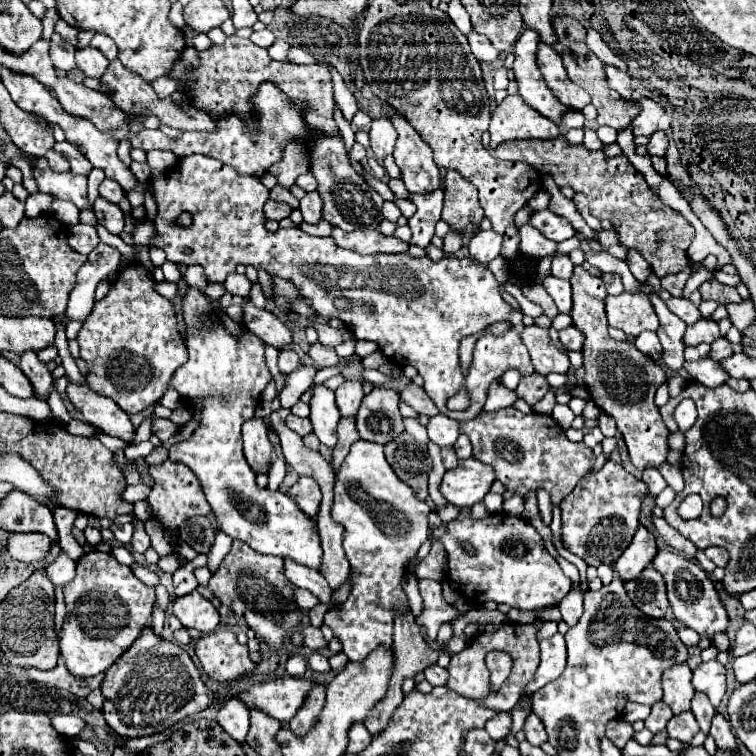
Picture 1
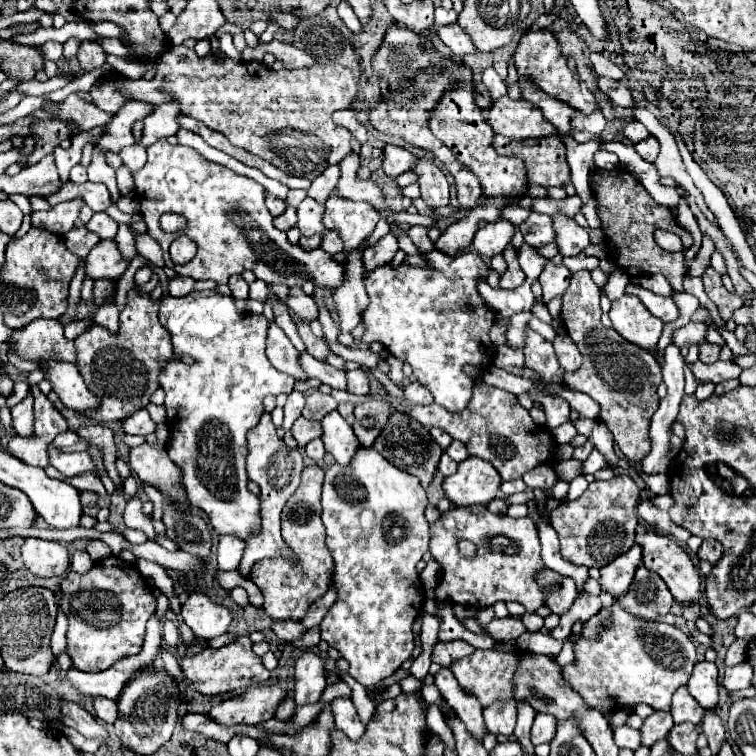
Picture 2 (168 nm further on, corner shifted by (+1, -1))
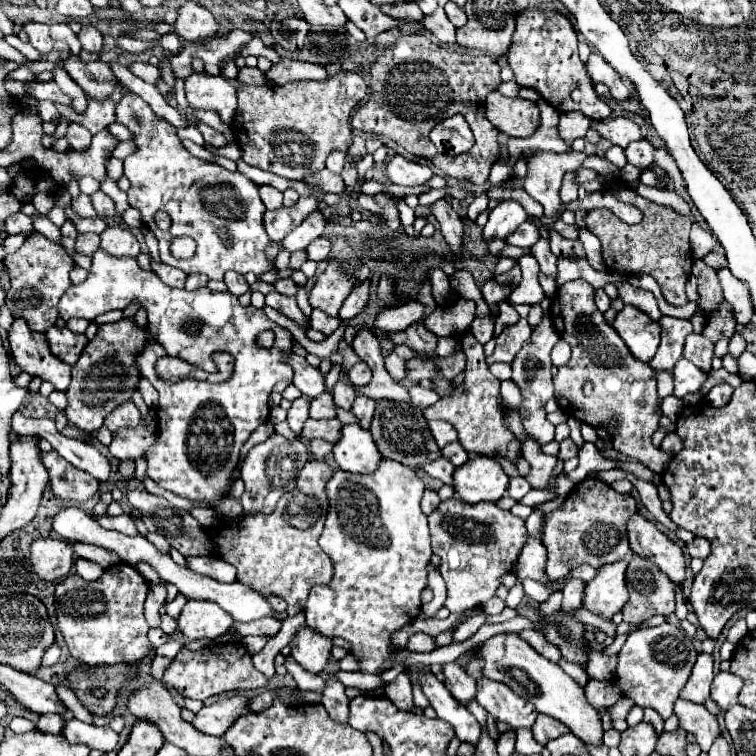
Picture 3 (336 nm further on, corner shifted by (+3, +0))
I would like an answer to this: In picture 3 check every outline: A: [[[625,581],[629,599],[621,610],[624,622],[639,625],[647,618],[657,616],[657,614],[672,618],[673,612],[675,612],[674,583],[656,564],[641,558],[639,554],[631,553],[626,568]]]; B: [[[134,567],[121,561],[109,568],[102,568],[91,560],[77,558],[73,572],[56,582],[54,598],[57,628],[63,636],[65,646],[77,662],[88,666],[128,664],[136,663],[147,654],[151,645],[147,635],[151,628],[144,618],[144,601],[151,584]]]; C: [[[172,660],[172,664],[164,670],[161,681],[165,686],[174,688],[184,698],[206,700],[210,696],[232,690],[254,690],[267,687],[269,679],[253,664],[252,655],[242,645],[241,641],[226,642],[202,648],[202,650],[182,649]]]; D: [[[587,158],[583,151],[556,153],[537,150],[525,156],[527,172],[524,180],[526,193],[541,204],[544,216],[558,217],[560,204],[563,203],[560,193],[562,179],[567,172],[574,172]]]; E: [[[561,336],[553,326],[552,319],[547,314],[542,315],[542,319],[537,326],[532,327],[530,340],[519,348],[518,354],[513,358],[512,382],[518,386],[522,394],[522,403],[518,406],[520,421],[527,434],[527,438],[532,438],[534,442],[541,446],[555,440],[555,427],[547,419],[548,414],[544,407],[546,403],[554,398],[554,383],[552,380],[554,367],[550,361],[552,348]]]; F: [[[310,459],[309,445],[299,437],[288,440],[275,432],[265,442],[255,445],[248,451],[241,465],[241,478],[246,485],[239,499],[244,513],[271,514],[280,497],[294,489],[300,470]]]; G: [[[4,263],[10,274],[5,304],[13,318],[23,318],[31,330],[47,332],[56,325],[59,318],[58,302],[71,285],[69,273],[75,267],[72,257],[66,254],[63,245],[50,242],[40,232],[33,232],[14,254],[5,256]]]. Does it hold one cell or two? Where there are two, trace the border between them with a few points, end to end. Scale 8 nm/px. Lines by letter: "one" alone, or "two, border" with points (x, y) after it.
A: one
B: two, border (105, 568), (102, 573), (92, 580), (86, 580), (78, 573), (73, 572)
C: one
D: one
E: one
F: one
G: one

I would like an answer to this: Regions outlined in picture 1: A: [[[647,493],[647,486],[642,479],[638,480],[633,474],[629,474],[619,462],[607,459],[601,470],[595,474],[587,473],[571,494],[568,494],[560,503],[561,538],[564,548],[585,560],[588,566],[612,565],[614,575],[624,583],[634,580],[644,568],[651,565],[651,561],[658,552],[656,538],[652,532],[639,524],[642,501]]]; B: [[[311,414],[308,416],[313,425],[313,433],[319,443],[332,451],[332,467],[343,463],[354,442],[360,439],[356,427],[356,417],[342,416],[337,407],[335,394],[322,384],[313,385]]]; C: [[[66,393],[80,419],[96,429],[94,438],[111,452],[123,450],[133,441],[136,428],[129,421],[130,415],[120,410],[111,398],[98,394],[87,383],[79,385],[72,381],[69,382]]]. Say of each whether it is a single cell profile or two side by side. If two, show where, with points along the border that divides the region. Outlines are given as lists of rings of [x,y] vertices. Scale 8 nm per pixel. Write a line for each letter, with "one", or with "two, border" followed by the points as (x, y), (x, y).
A: two, border (640, 526), (635, 531), (628, 546), (611, 564)
B: two, border (342, 417), (337, 424), (337, 440), (333, 449)
C: two, border (96, 431), (100, 430), (108, 435), (120, 438), (127, 444)

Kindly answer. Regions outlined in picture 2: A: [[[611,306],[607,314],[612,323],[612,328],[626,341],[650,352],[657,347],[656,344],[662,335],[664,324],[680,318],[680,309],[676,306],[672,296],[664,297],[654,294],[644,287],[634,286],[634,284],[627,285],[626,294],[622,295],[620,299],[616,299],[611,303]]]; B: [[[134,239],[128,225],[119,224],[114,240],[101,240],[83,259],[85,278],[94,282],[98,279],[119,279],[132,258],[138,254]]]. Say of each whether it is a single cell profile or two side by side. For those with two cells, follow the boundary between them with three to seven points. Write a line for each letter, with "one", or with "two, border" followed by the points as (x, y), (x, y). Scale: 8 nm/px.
A: two, border (626, 294), (631, 293), (635, 295), (652, 314), (664, 323)
B: two, border (112, 240), (115, 242), (117, 251), (128, 262)

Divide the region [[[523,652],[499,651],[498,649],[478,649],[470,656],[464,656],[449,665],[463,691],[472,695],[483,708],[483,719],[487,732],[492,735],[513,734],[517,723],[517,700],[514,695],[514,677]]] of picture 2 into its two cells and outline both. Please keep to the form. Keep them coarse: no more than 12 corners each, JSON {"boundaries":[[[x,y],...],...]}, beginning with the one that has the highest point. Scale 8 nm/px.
{"boundaries":[[[478,649],[449,668],[482,708],[515,700],[523,652]],[[517,700],[483,708],[487,732],[512,735],[517,723]]]}

